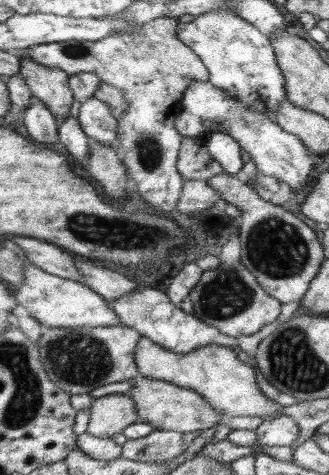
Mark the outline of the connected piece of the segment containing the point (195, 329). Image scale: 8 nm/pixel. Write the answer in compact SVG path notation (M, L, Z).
M139 287L137 292L134 292L129 296L121 299L113 299L113 301L109 301L109 306L115 310L115 313L119 314L123 326L136 329L142 337L147 337L148 340L157 343L157 345L161 345L163 349L167 349L167 351L177 353L177 355L191 353L193 349L199 349L199 347L205 347L205 345L221 345L231 349L235 349L238 346L241 350L247 353L247 356L249 356L248 364L255 368L257 384L265 396L278 402L282 407L299 403L300 400L296 397L279 391L277 387L273 387L273 385L261 375L261 371L259 371L255 359L259 343L273 333L282 323L290 320L292 316L296 314L297 309L299 309L299 301L282 304L281 313L279 313L279 317L277 317L273 323L270 323L267 327L263 327L261 331L257 331L257 333L253 333L253 335L241 335L241 337L238 338L229 337L228 335L221 333L216 327L203 323L203 321L196 316L192 316L190 313L185 313L183 310L178 310L178 305L174 304L166 293L149 287Z

